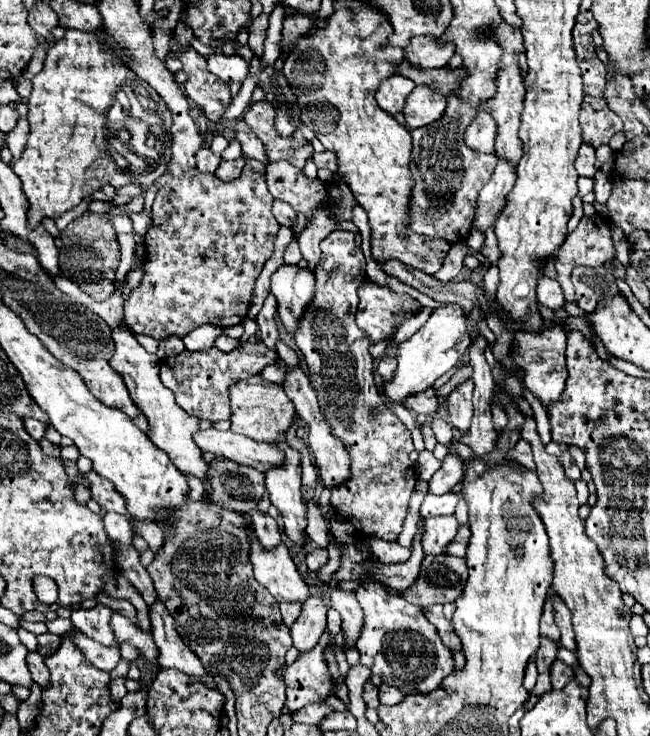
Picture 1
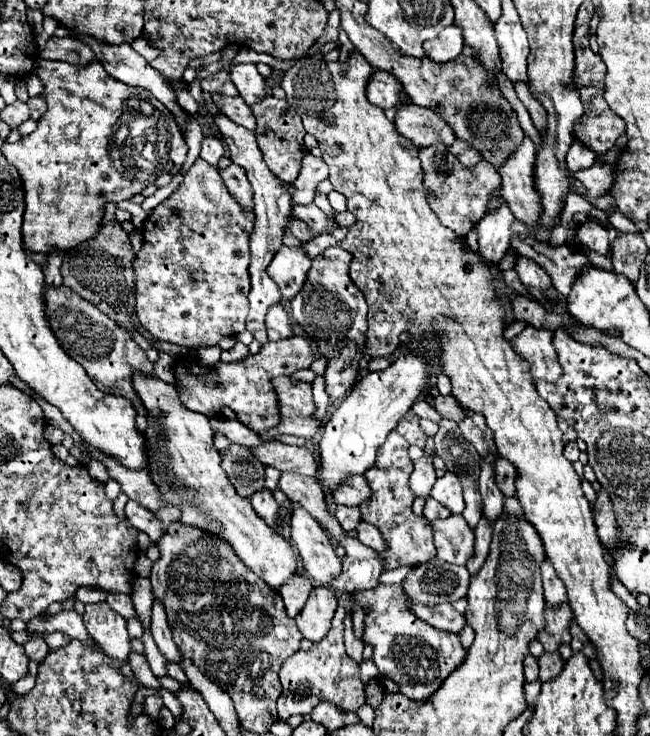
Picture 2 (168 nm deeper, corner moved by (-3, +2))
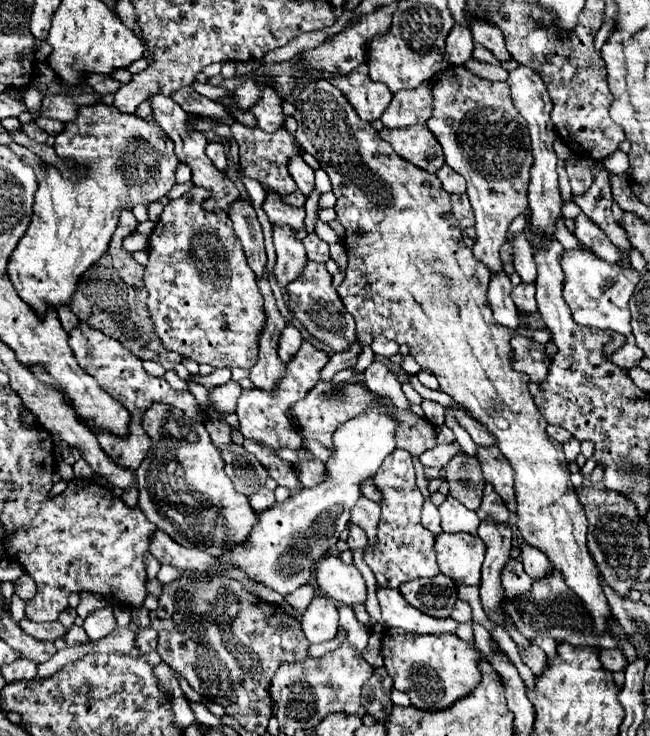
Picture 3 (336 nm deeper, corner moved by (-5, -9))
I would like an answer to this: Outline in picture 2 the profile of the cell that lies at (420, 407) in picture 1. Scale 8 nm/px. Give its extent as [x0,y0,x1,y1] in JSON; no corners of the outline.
[433,395,465,423]

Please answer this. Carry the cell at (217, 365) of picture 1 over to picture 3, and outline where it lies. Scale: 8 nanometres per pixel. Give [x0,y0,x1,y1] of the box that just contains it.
[237,342,329,450]

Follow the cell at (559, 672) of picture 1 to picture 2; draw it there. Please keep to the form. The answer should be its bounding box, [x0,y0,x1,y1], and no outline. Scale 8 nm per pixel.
[537,651,563,681]

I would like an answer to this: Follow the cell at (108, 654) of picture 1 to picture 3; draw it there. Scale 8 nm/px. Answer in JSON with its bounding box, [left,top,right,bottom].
[19,620,67,642]

